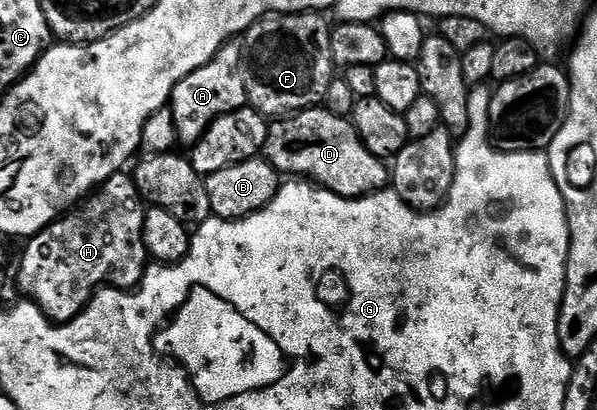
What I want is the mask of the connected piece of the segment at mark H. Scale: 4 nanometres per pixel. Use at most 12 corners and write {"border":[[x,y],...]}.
{"border":[[130,173],[30,236],[18,287],[53,323],[133,289],[147,208]]}

